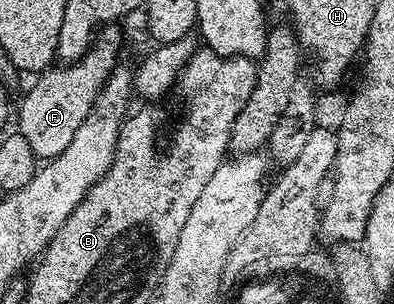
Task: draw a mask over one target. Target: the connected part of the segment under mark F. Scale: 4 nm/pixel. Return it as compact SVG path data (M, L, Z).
M116 24L101 26L92 39L91 46L77 62L56 64L43 71L37 77L40 79L25 92L20 106L18 102L18 132L26 136L37 159L58 157L62 152L66 152L70 140L74 140L74 132L78 132L82 120L86 120L86 116L94 108L106 80L121 61L120 41L123 40L124 34L120 28Z

